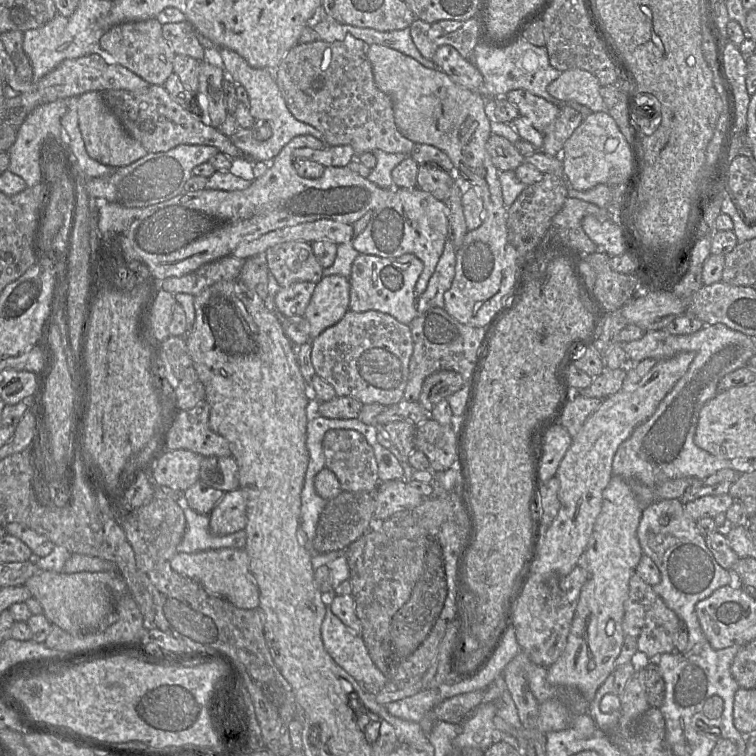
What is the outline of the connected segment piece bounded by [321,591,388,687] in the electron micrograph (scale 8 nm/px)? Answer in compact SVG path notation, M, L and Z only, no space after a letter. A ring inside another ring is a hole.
M335 592L322 593L326 614L321 626L323 644L333 660L358 683L383 687L388 679L373 662L361 635L345 625L330 609Z

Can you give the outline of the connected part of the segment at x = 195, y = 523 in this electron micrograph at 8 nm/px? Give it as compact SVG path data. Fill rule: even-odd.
M181 496L180 506L184 510L186 531L181 543L177 547L177 552L191 554L223 548L245 548L247 540L245 530L240 530L226 536L213 536L209 530L209 515L198 514L189 508L188 505L182 503Z

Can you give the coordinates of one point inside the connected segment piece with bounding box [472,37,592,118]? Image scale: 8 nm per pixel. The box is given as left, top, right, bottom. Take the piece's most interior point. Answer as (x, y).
(522, 65)

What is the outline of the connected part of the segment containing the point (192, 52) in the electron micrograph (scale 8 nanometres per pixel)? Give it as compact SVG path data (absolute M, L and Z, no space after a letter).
M188 21L163 24L162 34L176 54L204 61L205 48L198 41L194 27Z

